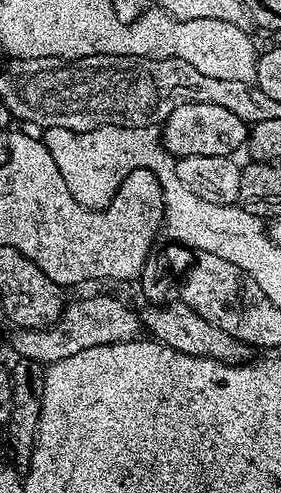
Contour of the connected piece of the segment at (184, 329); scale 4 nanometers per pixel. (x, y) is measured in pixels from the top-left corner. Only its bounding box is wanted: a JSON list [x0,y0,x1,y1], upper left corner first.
[139,301,254,365]

